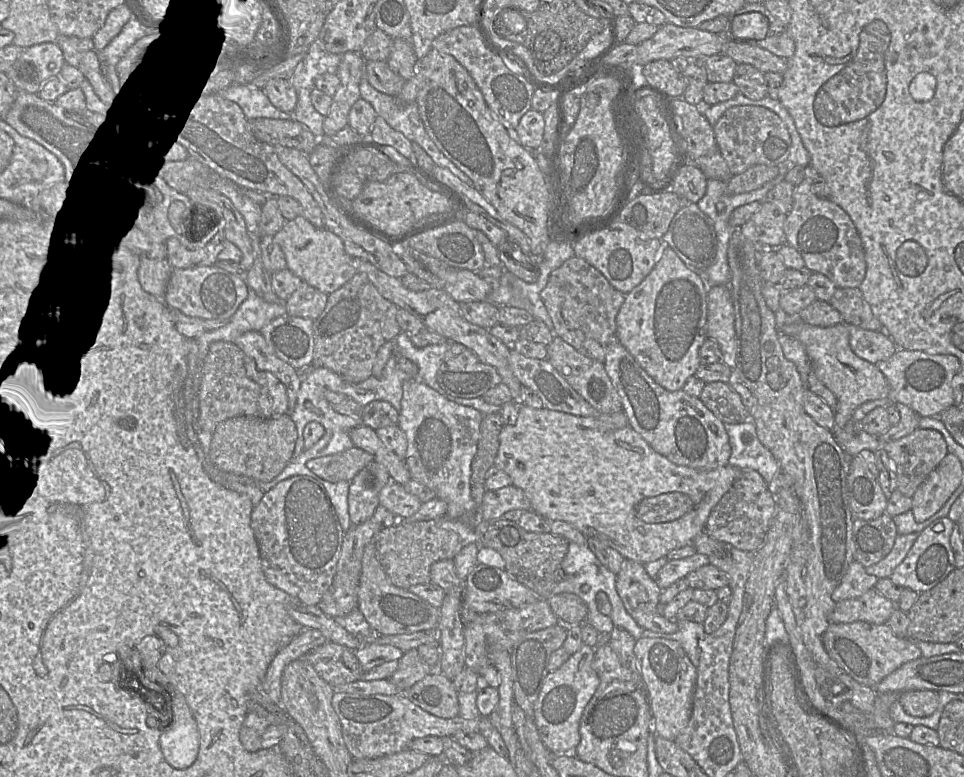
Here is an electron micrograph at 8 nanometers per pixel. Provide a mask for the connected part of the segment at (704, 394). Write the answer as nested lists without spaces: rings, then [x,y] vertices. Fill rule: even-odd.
[[[705,383],[699,399],[723,424],[739,424],[749,419],[740,395],[728,383]]]

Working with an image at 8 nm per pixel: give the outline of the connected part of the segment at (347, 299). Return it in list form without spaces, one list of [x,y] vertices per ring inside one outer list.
[[[356,273],[341,288],[327,295],[325,309],[313,324],[312,367],[324,367],[351,383],[360,383],[371,376],[379,348],[388,341],[394,341],[401,329],[396,320],[398,307],[385,299],[365,274]]]

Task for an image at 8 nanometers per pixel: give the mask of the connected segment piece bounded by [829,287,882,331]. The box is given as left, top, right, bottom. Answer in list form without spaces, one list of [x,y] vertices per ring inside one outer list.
[[[859,287],[836,288],[829,303],[841,314],[842,323],[866,330],[882,330],[882,324],[873,314]]]

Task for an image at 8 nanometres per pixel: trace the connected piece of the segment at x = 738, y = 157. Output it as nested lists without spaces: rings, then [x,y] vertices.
[[[734,106],[728,109],[713,127],[718,150],[732,175],[743,173],[755,165],[785,165],[792,140],[782,119],[770,109],[761,106]]]

